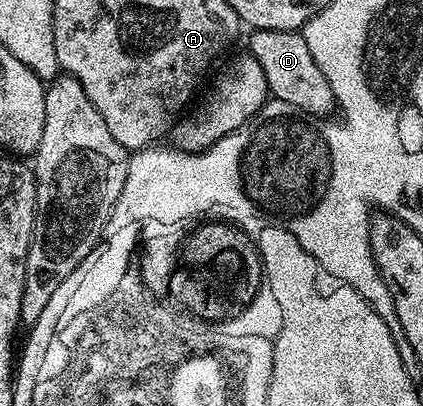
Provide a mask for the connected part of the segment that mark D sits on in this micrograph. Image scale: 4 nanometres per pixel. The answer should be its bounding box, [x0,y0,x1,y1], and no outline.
[248,30,335,117]

